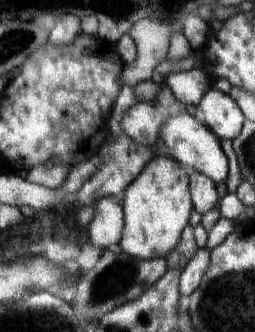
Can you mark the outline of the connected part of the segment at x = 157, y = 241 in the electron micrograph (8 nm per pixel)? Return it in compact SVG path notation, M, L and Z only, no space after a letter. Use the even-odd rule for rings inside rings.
M169 155L153 157L122 194L124 226L118 244L123 252L128 252L136 259L151 261L157 257L155 249L175 249L183 229L189 225L193 211L189 177L171 159L173 157Z

